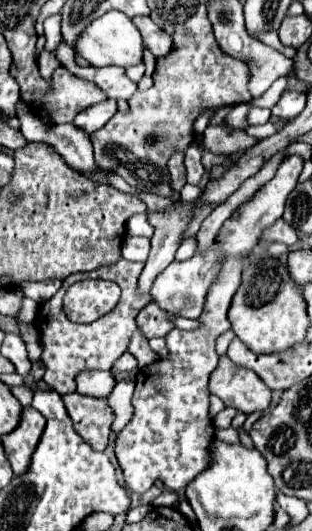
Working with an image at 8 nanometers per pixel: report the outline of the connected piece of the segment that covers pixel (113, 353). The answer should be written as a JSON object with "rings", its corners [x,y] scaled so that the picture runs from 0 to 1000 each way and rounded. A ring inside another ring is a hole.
{"rings":[[[385,488],[385,492],[372,492],[372,499],[333,499],[333,507],[308,507],[295,514],[314,525],[346,525],[346,529],[365,529],[378,540],[391,540],[391,563],[372,574],[372,582],[359,582],[346,593],[333,593],[295,608],[276,608],[276,612],[237,608],[212,593],[199,593],[199,544],[167,563],[154,563],[128,574],[128,589],[122,589],[122,601],[109,605],[109,612],[122,616],[122,623],[135,631],[135,650],[141,650],[135,684],[147,687],[147,702],[135,714],[173,736],[186,736],[192,744],[244,736],[237,710],[263,695],[359,695],[365,680],[410,657],[417,635],[442,620],[436,589],[449,589],[449,582],[462,582],[462,574],[474,574],[487,567],[481,552],[468,552],[462,559],[449,559],[436,552],[436,537],[442,537],[442,522],[449,522],[455,507],[462,507],[462,495]]]}

